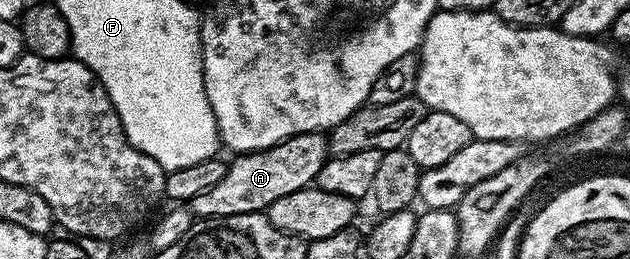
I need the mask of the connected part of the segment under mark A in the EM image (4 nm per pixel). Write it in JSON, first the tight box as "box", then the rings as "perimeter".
{"box":[191,130,329,220],"perimeter":[[[318,130],[286,138],[269,150],[256,150],[253,154],[233,157],[234,160],[231,159],[228,162],[226,176],[222,176],[222,180],[218,180],[218,184],[214,184],[214,188],[206,188],[206,192],[202,192],[202,196],[192,198],[191,213],[200,220],[223,220],[226,216],[267,211],[268,206],[274,204],[274,200],[278,200],[282,196],[290,196],[290,192],[298,192],[303,186],[313,185],[322,164],[328,161],[329,157],[327,137]]]}

